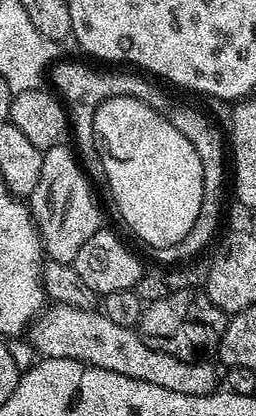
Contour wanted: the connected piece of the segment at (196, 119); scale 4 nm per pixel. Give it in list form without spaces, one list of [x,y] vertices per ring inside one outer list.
[[[58,60],[51,69],[51,81],[53,77],[54,85],[52,85],[52,88],[64,104],[67,114],[67,125],[71,130],[71,137],[73,133],[74,142],[72,141],[72,144],[75,146],[75,152],[82,166],[89,167],[92,161],[94,164],[95,142],[93,140],[93,120],[95,119],[95,111],[104,101],[112,97],[134,97],[143,103],[152,105],[153,108],[158,109],[172,125],[179,127],[179,131],[183,131],[183,135],[187,139],[191,139],[191,147],[195,147],[195,155],[199,155],[199,159],[203,163],[203,207],[199,207],[199,219],[195,219],[195,227],[191,227],[191,231],[187,231],[187,235],[179,243],[175,243],[171,247],[160,250],[159,257],[162,257],[165,261],[185,261],[188,257],[193,257],[196,253],[203,252],[205,248],[208,250],[211,242],[218,236],[217,224],[221,221],[221,188],[223,188],[224,185],[226,188],[227,185],[227,141],[223,133],[223,138],[221,138],[220,131],[217,130],[199,110],[188,109],[185,105],[176,105],[163,90],[156,89],[156,87],[152,85],[154,82],[150,80],[148,76],[137,75],[141,77],[132,77],[129,73],[112,73],[112,71],[109,70],[112,68],[109,67],[97,67],[101,69],[92,69],[91,66],[84,65],[81,61],[60,61],[61,60]]]

